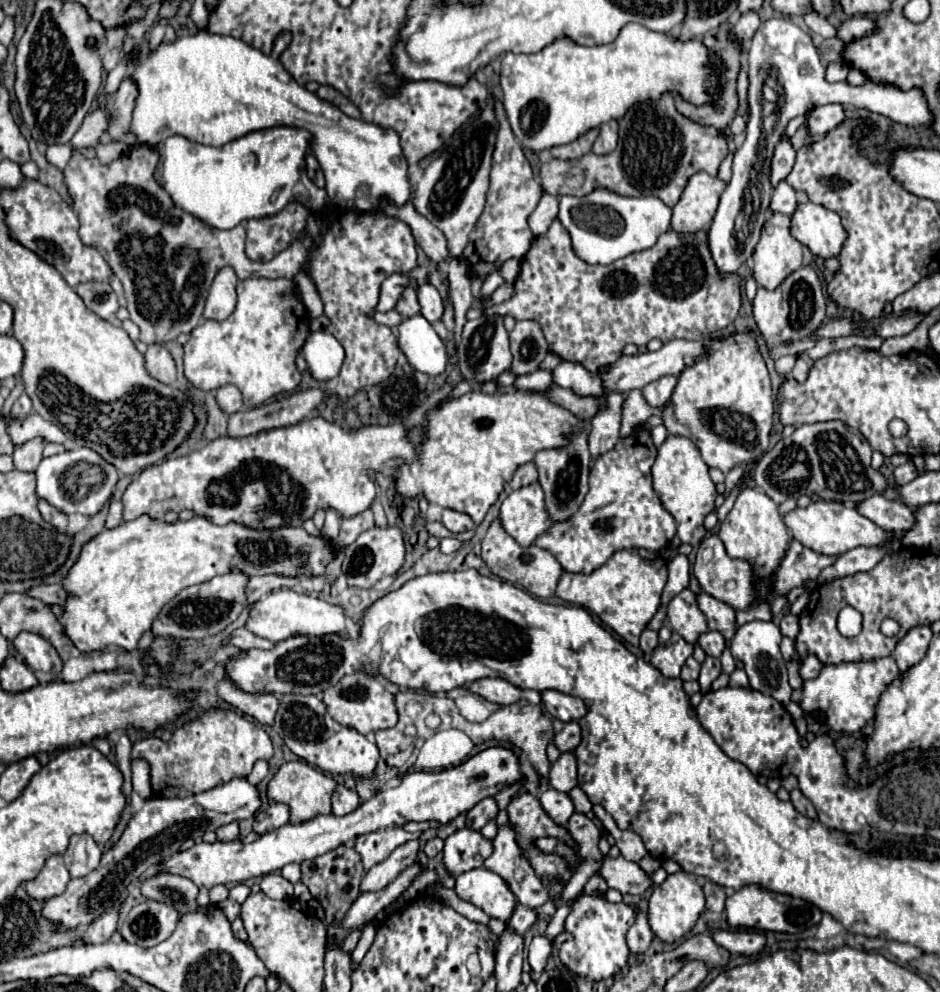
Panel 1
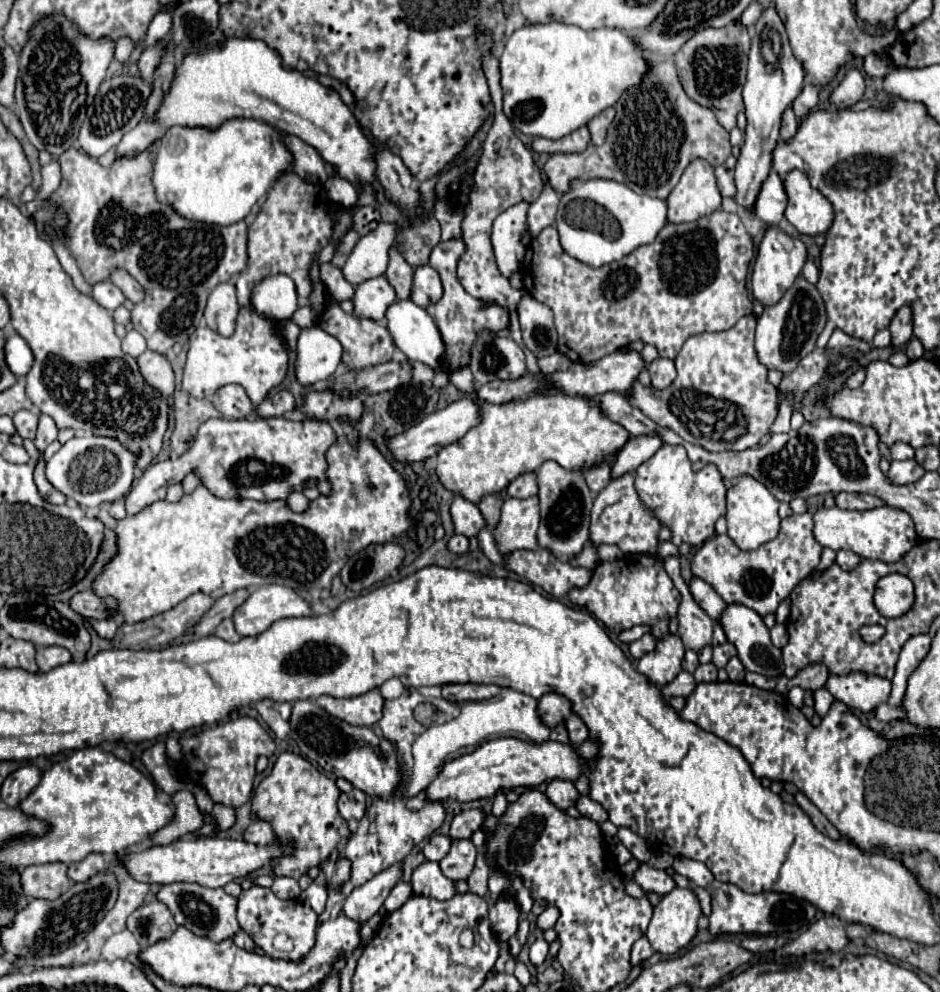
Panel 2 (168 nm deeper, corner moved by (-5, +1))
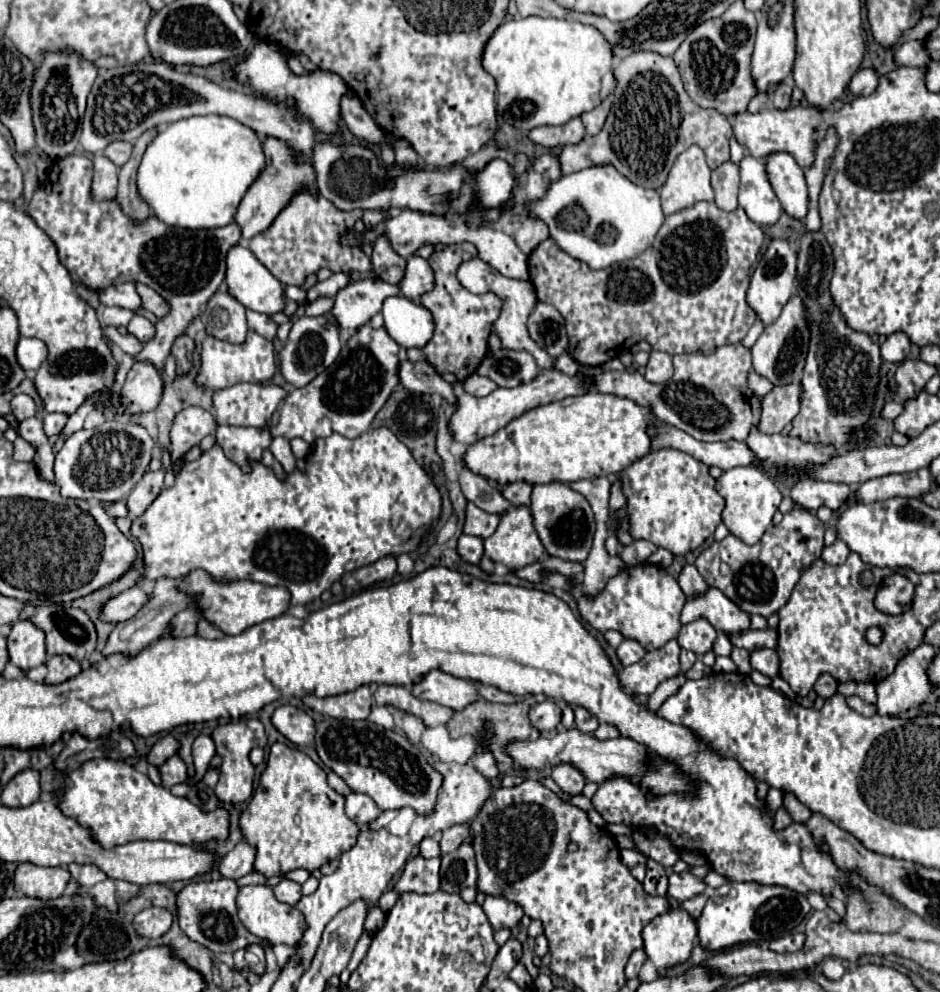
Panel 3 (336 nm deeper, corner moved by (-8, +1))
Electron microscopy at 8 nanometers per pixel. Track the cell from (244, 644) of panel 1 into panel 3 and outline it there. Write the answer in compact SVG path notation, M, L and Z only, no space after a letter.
M200 619L200 621L196 623L196 633L198 633L200 637L204 637L204 639L220 639L220 637L224 637L222 631L218 631L212 623L208 623L208 621L204 621L204 619Z

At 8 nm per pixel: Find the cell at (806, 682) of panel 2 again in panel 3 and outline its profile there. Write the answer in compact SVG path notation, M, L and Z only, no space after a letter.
M824 673L824 675L820 675L820 679L816 681L814 691L816 691L822 699L828 699L828 697L832 697L832 695L836 693L836 687L838 687L838 681L836 681L832 675Z

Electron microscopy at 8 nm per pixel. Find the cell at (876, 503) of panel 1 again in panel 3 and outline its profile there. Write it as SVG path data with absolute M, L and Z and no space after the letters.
M814 479L798 481L788 489L788 497L808 511L816 511L820 505L826 505L836 511L844 503L844 499L848 499L850 493L850 487L844 483L824 483Z

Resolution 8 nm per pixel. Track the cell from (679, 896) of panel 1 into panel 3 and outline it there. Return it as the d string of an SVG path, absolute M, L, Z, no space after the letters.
M680 907L658 915L642 929L644 951L658 973L664 973L690 957L696 933L696 921Z

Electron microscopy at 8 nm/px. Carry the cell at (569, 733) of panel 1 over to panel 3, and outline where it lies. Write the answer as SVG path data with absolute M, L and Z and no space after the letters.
M576 707L574 709L576 715L576 727L584 733L594 733L598 729L598 719L586 709L586 707Z

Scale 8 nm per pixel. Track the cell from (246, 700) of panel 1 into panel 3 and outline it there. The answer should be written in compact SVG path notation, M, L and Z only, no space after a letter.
M280 705L272 715L272 723L288 741L296 745L314 745L316 723L306 711L294 705Z

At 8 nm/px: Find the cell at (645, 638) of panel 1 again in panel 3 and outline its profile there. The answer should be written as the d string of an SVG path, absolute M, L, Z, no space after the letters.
M624 639L624 641L618 645L616 655L618 655L620 663L626 667L626 665L632 665L632 663L640 661L640 659L646 655L646 651L644 651L644 647L640 647L640 643L636 643L634 639Z

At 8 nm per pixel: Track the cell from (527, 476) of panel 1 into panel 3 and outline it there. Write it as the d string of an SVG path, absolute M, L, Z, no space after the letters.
M510 483L510 485L506 485L504 489L502 489L502 495L514 505L514 507L520 507L520 505L524 505L524 507L528 507L528 503L530 503L530 493L532 493L532 485L528 485L528 483Z

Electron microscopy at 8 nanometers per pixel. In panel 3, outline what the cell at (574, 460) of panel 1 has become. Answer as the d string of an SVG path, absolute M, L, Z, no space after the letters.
M546 483L536 485L532 491L532 505L530 513L534 519L534 527L538 531L538 537L542 545L546 547L548 555L560 557L564 561L584 561L592 549L592 537L594 537L594 515L588 505L588 501L572 491L564 483Z

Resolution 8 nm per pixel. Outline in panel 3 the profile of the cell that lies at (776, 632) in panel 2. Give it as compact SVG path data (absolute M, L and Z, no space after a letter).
M748 629L748 631L736 633L736 635L728 635L728 639L734 647L744 647L746 651L756 651L756 649L762 649L762 647L774 649L776 643L778 643L776 631L772 631L772 629L764 629L764 631Z

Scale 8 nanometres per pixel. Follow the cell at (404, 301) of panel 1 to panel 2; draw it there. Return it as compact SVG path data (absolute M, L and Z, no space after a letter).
M391 247L391 251L389 251L389 267L385 271L385 277L395 287L397 299L409 299L411 297L413 273L415 273L415 269L403 259L403 255L397 251L397 247Z

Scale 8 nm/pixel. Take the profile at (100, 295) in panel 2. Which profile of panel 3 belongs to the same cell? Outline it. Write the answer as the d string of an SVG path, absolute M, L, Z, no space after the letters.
M122 283L122 285L112 285L104 291L100 291L100 303L102 305L118 305L130 311L136 311L142 301L140 295L136 293L136 283Z

